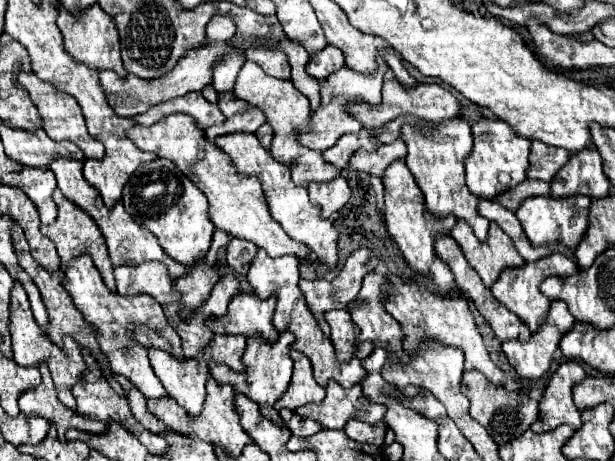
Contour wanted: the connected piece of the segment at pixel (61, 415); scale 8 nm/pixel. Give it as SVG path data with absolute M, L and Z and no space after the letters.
M42 362L40 364L40 372L42 372L42 384L38 386L32 386L28 388L18 404L20 404L20 410L24 414L34 414L34 416L44 416L46 420L54 422L56 428L58 428L58 436L60 440L64 442L64 432L70 428L70 418L72 418L72 410L66 408L58 396L56 396L56 390L54 390L54 384L52 384L52 378L50 378L50 370L48 366Z

